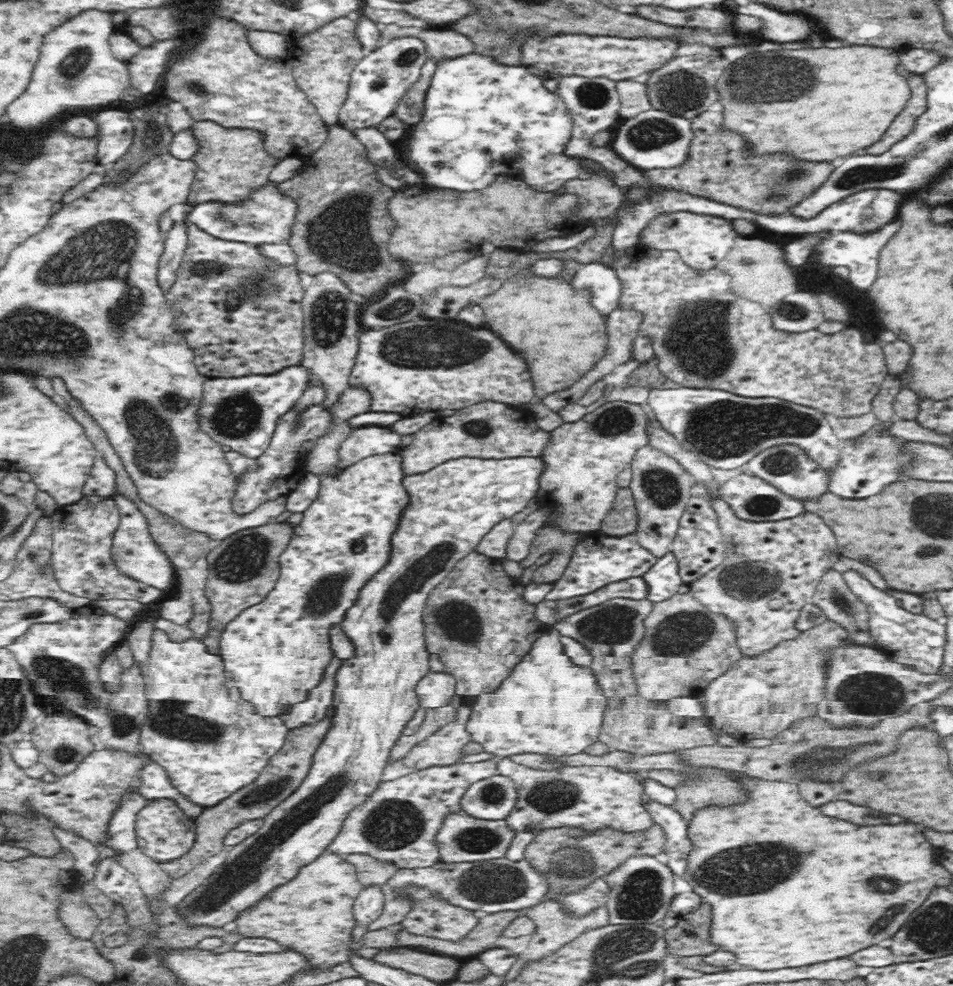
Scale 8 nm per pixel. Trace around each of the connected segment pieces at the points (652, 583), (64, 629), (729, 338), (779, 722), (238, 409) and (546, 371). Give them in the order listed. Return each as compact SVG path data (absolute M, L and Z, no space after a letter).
M671 552L659 557L656 564L653 564L641 577L647 584L646 599L652 603L674 596L683 584L676 559Z
M96 611L88 616L72 616L62 622L34 624L6 648L31 682L34 694L50 698L58 713L70 712L98 728L102 751L110 748L112 753L139 756L144 754L139 740L142 726L148 724L150 714L142 666L135 662L130 668L123 669L116 691L106 689L106 683L100 680L103 658L107 652L126 641L130 624L130 620L117 614Z
M642 244L630 249L630 251L618 263L612 267L612 253L614 252L612 245L606 248L606 254L602 257L602 264L608 268L614 269L618 274L618 279L623 285L623 294L619 300L619 306L626 309L636 309L643 315L644 321L641 323L641 334L646 334L652 339L652 346L655 352L655 358L658 358L658 368L660 372L670 380L684 385L686 388L716 388L737 396L744 396L747 398L778 398L779 400L786 400L790 403L796 403L802 406L809 406L815 408L822 413L833 414L838 418L848 418L848 416L860 416L871 411L872 400L876 394L880 392L881 384L889 374L886 366L886 359L884 351L876 342L865 342L864 334L847 326L841 332L836 334L824 334L818 330L812 330L806 333L790 333L777 330L773 326L773 319L759 304L755 302L738 300L732 291L730 291L730 276L720 273L720 271L713 269L704 273L698 273L686 266L682 261L681 256L675 251L658 251Z
M828 619L810 630L802 631L798 638L786 640L766 653L762 652L756 657L744 656L726 674L714 682L710 682L702 690L701 694L704 694L704 699L706 699L705 721L708 721L713 728L726 732L729 736L741 738L743 742L752 738L774 738L790 728L794 722L817 714L817 706L825 695L826 674L822 660L825 660L825 654L830 648L850 643L852 642L846 630L840 624Z
M303 365L284 368L280 372L268 375L206 378L203 384L204 394L196 410L198 430L214 442L222 446L230 446L230 450L246 458L256 458L268 448L275 429L275 422L278 421L279 416L296 404L313 381L312 375Z
M566 258L561 262L562 272L556 278L536 276L532 272L532 266L528 266L520 270L516 276L502 282L500 290L496 289L478 303L490 324L490 330L496 332L514 352L522 354L530 378L534 380L534 390L538 398L544 398L546 394L564 390L566 386L578 382L580 376L588 372L590 366L594 366L602 358L592 354L602 354L606 344L594 344L594 342L600 338L608 342L608 328L606 328L608 318L602 316L592 306L592 292L576 290L572 286L572 280L575 280L575 276L582 268L581 263L572 258Z

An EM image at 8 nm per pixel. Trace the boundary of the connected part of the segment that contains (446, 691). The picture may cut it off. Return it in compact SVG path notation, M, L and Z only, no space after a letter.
M430 672L418 682L415 693L422 708L428 710L446 706L456 694L455 678L442 672Z

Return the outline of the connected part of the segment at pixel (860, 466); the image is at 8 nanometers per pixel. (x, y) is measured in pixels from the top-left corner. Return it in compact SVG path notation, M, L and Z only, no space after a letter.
M873 428L870 434L865 434L852 439L844 441L844 448L842 448L840 464L837 470L828 482L828 490L842 498L848 500L860 500L878 494L885 486L892 484L902 477L899 474L899 468L909 462L909 456L899 452L899 448L904 440L892 438L885 433L885 428Z

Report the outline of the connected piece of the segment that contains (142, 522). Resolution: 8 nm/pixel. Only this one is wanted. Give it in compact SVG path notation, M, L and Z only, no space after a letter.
M116 492L114 499L120 515L119 525L114 531L113 544L110 549L114 566L124 576L132 580L170 593L176 570L162 549L150 536L145 516L134 506L133 502L119 493Z

